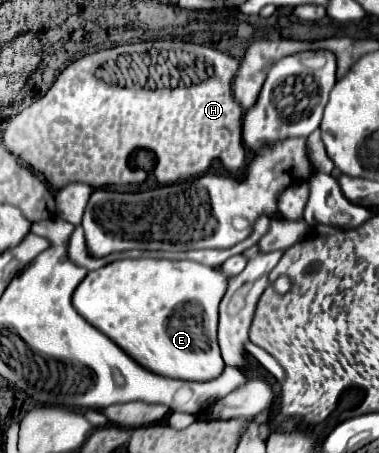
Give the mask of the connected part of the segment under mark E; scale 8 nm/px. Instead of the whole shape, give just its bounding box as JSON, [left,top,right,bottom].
[73,254,247,380]

